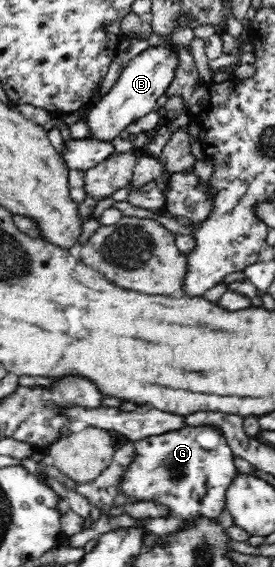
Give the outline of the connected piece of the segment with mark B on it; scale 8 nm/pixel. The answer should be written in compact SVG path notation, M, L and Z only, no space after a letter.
M166 45L152 46L144 53L130 60L128 67L122 70L110 90L88 111L85 117L87 141L92 143L111 143L122 131L138 119L157 110L157 100L165 94L176 69L176 56Z

